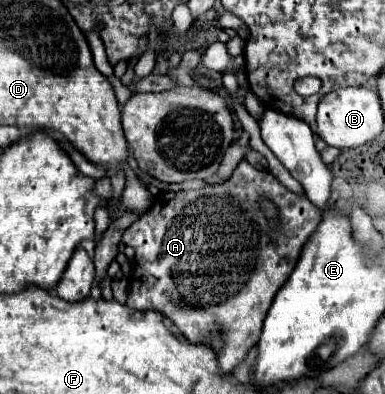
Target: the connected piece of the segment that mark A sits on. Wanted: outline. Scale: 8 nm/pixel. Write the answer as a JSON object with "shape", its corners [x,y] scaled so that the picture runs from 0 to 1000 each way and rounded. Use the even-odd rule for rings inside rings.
{"shape":[[[623,409],[608,444],[571,470],[535,470],[514,485],[416,490],[400,505],[395,525],[374,546],[364,546],[364,556],[348,561],[317,602],[327,622],[348,627],[348,662],[358,673],[343,698],[327,774],[353,789],[400,784],[431,799],[499,871],[540,865],[566,906],[571,942],[603,947],[608,931],[634,916],[644,891],[670,865],[686,805],[722,734],[764,688],[790,617],[836,561],[831,541],[836,536],[795,500],[748,485],[696,434],[670,434],[639,409]],[[675,490],[717,510],[732,576],[722,602],[712,602],[717,586],[696,576],[696,561],[665,520],[665,510],[675,510]]]}

